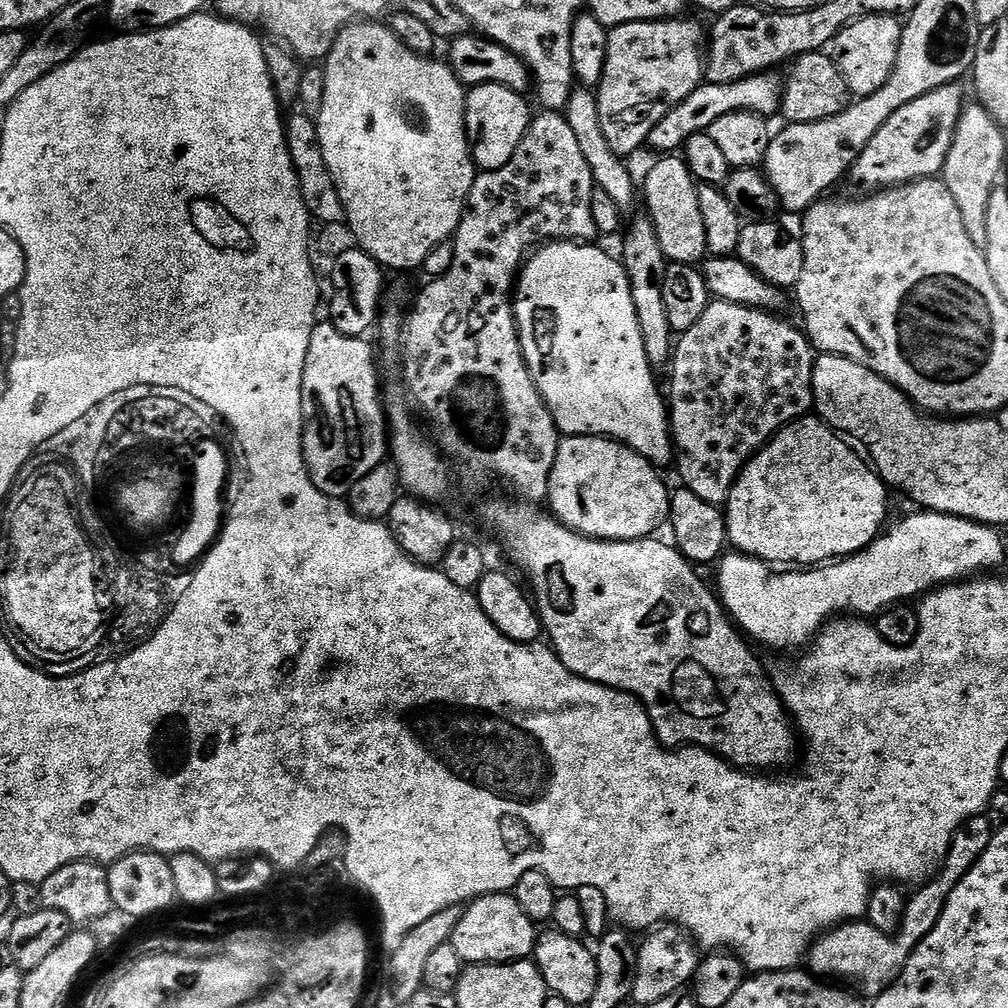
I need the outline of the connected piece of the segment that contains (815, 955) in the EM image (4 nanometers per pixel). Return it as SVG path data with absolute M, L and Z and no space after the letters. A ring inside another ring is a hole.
M988 814L971 816L964 820L962 826L952 836L952 844L940 871L927 882L921 883L916 892L907 901L900 926L895 934L878 930L870 922L849 922L816 937L809 947L806 964L817 977L832 978L837 976L845 985L859 990L865 997L875 998L883 994L886 989L900 976L906 962L912 956L912 951L923 942L926 934L938 926L938 918L942 918L942 910L950 898L950 894L962 882L962 878L986 854L986 846L990 846L994 835L994 823Z

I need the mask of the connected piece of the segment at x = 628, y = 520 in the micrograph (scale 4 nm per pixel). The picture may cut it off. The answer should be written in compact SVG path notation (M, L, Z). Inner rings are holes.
M564 436L550 470L547 507L567 528L594 540L643 540L651 537L659 520L669 519L670 488L664 485L657 465L649 464L633 448L606 436Z

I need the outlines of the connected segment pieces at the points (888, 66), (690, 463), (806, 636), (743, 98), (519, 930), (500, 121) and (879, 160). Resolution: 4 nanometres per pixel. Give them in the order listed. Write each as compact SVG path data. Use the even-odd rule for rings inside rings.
M867 16L855 20L833 38L830 55L835 60L842 78L846 78L846 86L853 97L863 98L882 90L896 69L898 46L902 35L902 24L894 16Z
M713 299L708 305L708 309L702 314L702 318L698 318L698 322L694 322L694 326L690 326L690 330L686 330L682 335L675 341L674 351L672 353L672 359L670 361L670 369L672 368L672 396L670 392L670 427L672 430L672 438L674 441L674 464L675 467L680 467L680 476L682 479L683 487L688 488L694 494L698 494L698 498L702 498L706 502L720 506L725 503L732 489L732 484L737 478L740 477L740 472L747 466L749 460L772 439L776 433L781 432L788 424L793 424L795 420L799 420L811 413L814 408L814 401L812 399L812 365L814 363L814 349L812 347L812 341L808 339L807 335L799 327L796 328L788 320L783 320L783 315L777 314L775 312L765 312L762 308L747 308L741 304L731 304L725 300Z
M916 510L913 516L898 521L890 528L877 536L867 548L852 556L845 556L823 566L808 566L803 570L777 570L765 560L733 551L725 555L715 569L714 588L718 599L732 623L749 641L757 640L758 643L765 644L768 648L777 648L780 652L788 652L791 648L804 650L816 639L829 618L836 618L841 614L875 618L893 606L923 597L941 584L964 582L983 573L980 572L983 568L996 568L1004 560L1004 540L996 533L999 531L976 520Z
M766 71L758 76L747 76L738 82L729 84L701 83L700 87L695 88L683 102L674 106L674 110L670 110L670 114L666 114L666 118L662 118L662 122L658 122L658 126L654 126L654 130L650 130L646 141L647 147L649 149L652 147L654 151L660 152L656 154L675 153L677 150L683 149L684 143L695 132L707 132L715 120L726 114L752 112L756 116L772 118L772 115L780 112L780 103L784 97L781 77L772 75L776 74Z
M495 892L493 896L475 897L463 909L461 920L458 922L457 928L453 930L450 943L454 946L454 950L458 950L458 958L462 958L465 965L511 964L514 960L527 960L533 955L537 935L537 925L526 914L526 910L522 910L522 906L518 906L515 895Z
M477 84L467 93L464 102L464 125L468 131L468 149L472 151L472 162L477 169L493 172L506 166L506 162L514 158L514 150L518 150L530 123L530 111L528 112L528 104L524 99L521 93L497 84Z
M959 83L947 84L930 94L922 94L922 98L914 98L914 102L902 106L902 110L890 114L882 130L870 138L852 165L850 180L860 188L887 190L911 184L913 180L939 177L944 171L946 154L952 145L960 112L966 103L960 87Z

